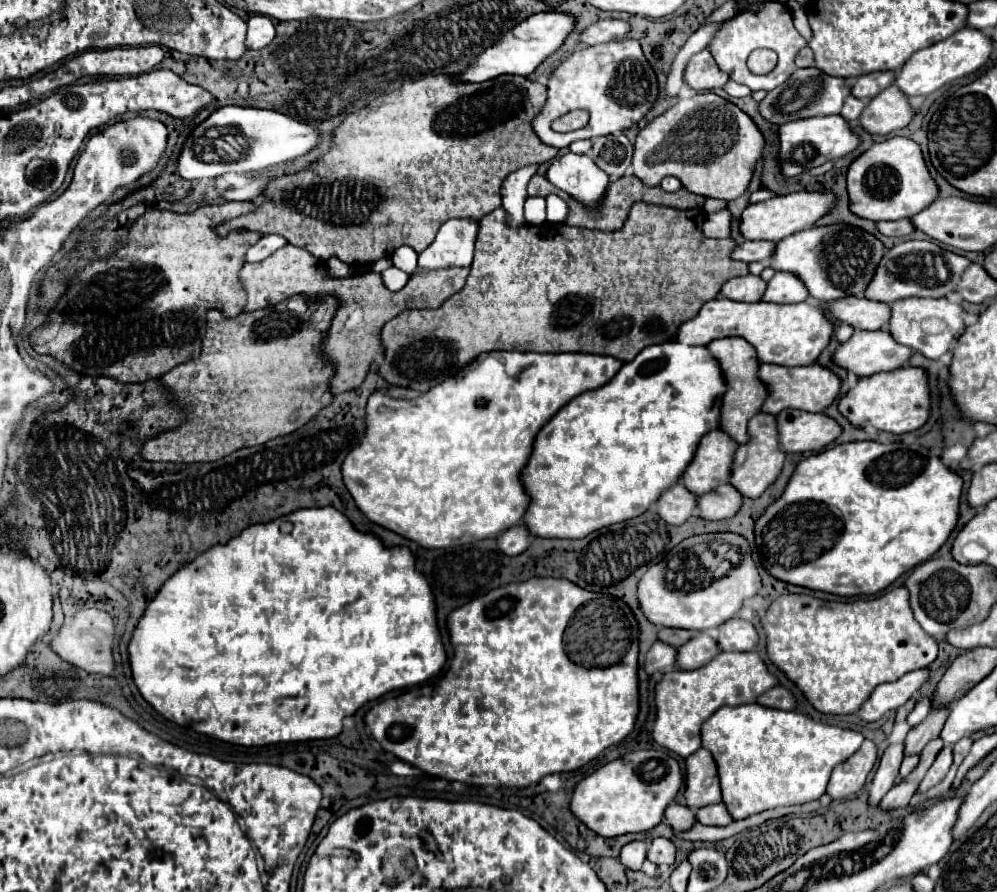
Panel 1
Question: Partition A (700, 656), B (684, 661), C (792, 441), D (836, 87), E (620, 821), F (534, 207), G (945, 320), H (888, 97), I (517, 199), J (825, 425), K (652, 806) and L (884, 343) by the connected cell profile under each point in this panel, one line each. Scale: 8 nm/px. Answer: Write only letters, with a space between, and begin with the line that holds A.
A B
C J
D
E K
F
G
H
I
L

